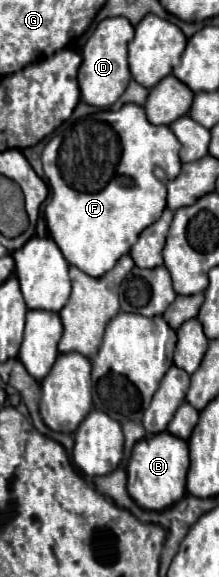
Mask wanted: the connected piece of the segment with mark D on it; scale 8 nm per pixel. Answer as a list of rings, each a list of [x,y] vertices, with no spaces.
[[[107,18],[101,20],[87,40],[83,48],[83,64],[79,68],[79,88],[81,88],[81,100],[93,106],[111,106],[117,102],[117,98],[125,92],[131,72],[127,64],[127,44],[133,38],[133,26],[129,20],[119,18]]]

